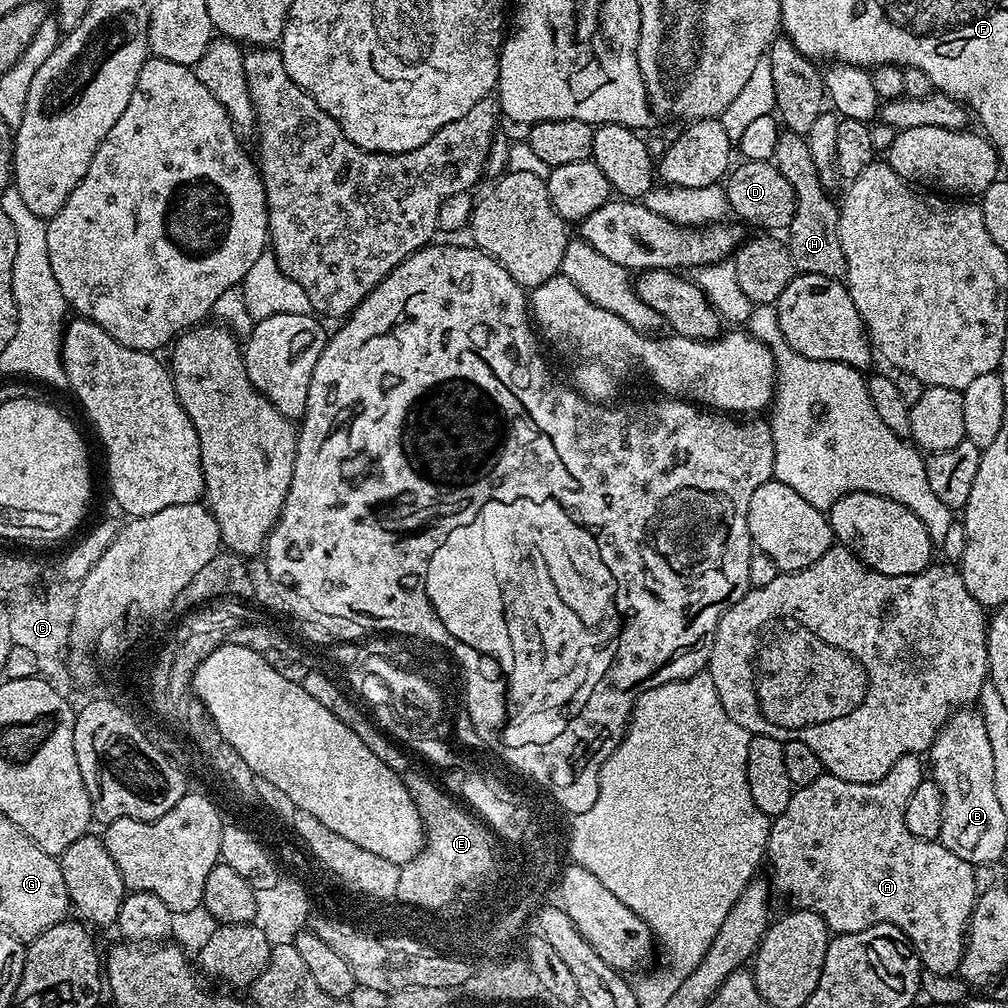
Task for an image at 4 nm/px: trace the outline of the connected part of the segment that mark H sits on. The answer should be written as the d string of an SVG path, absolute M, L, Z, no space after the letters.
M781 131L774 157L776 169L794 186L796 209L786 229L786 243L797 273L822 274L835 280L847 277L846 258L840 241L840 209L822 186L822 178L812 157L811 143L803 135Z

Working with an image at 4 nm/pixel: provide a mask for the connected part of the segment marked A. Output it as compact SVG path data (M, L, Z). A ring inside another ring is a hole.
M903 756L890 766L890 770L876 784L851 784L837 776L821 774L810 782L810 786L802 786L793 791L790 798L790 806L781 816L772 820L772 829L766 849L767 867L772 867L772 876L770 875L770 884L773 889L776 888L784 896L789 896L793 900L795 907L800 910L816 912L826 922L829 933L839 934L841 932L857 932L866 930L875 924L893 924L902 930L902 934L912 945L916 955L920 957L920 963L924 972L933 972L935 975L952 976L959 969L960 960L964 957L964 946L966 943L966 933L968 930L968 919L972 917L972 908L976 905L978 887L976 888L977 869L973 865L962 862L958 854L950 854L946 846L939 842L931 840L919 840L906 830L906 802L910 802L910 794L926 779L926 768L920 765L921 757Z

